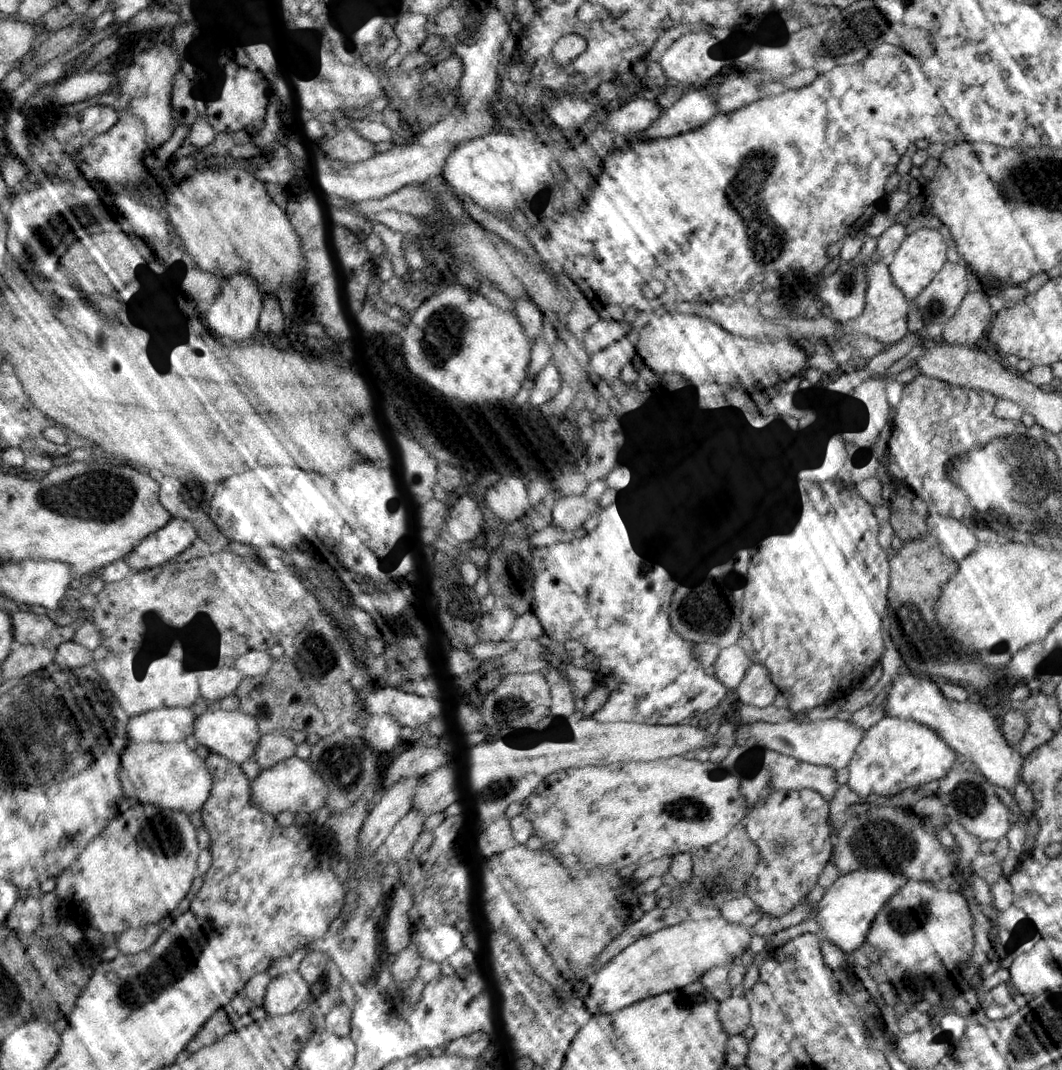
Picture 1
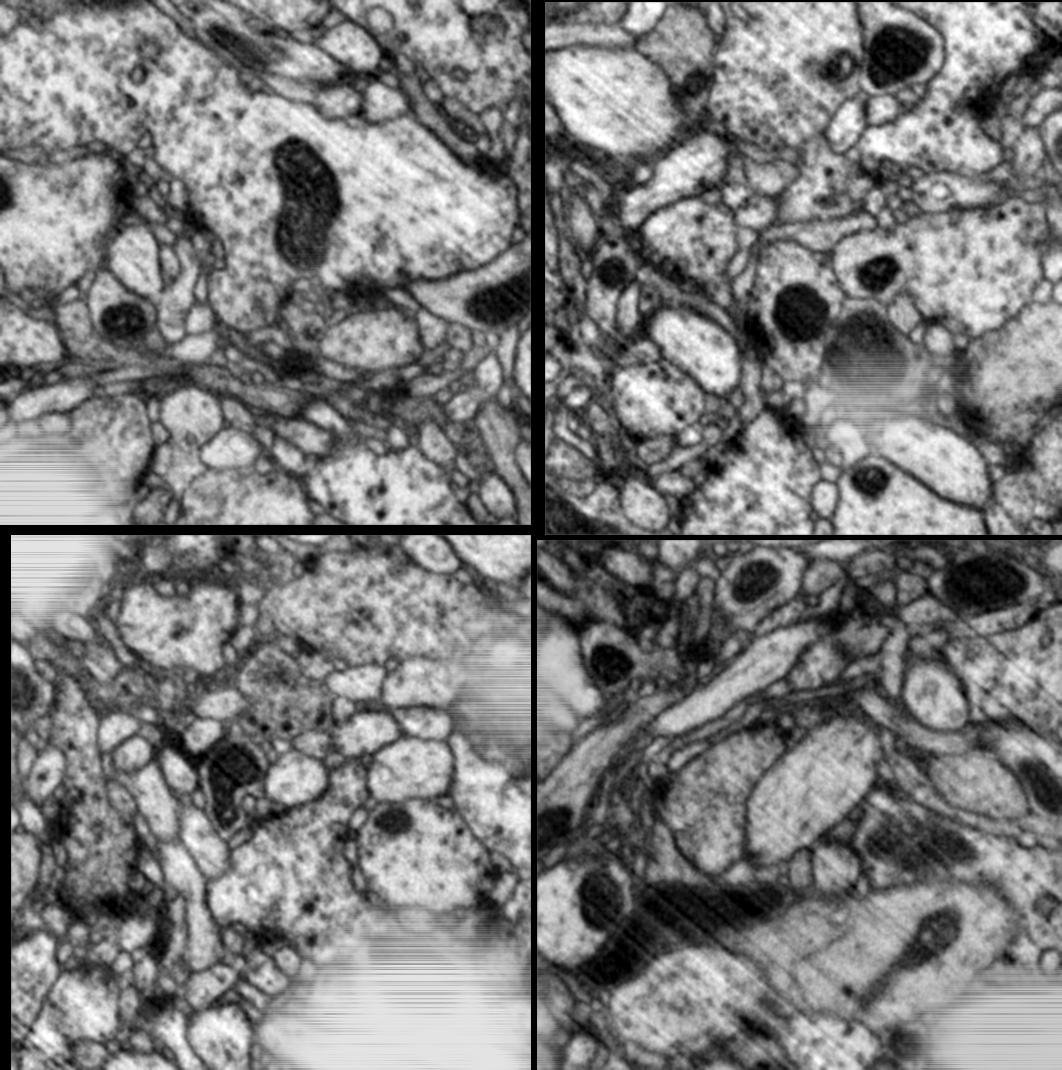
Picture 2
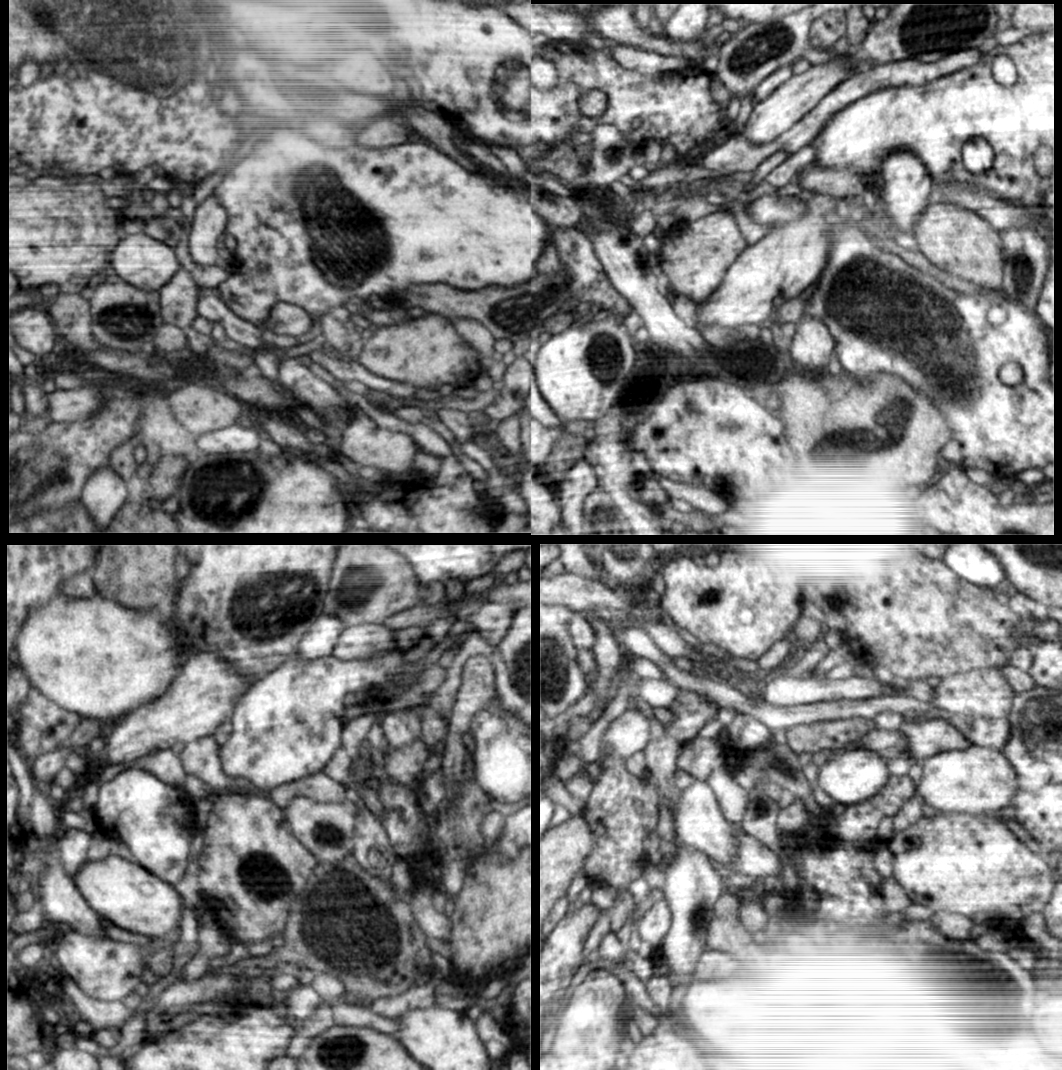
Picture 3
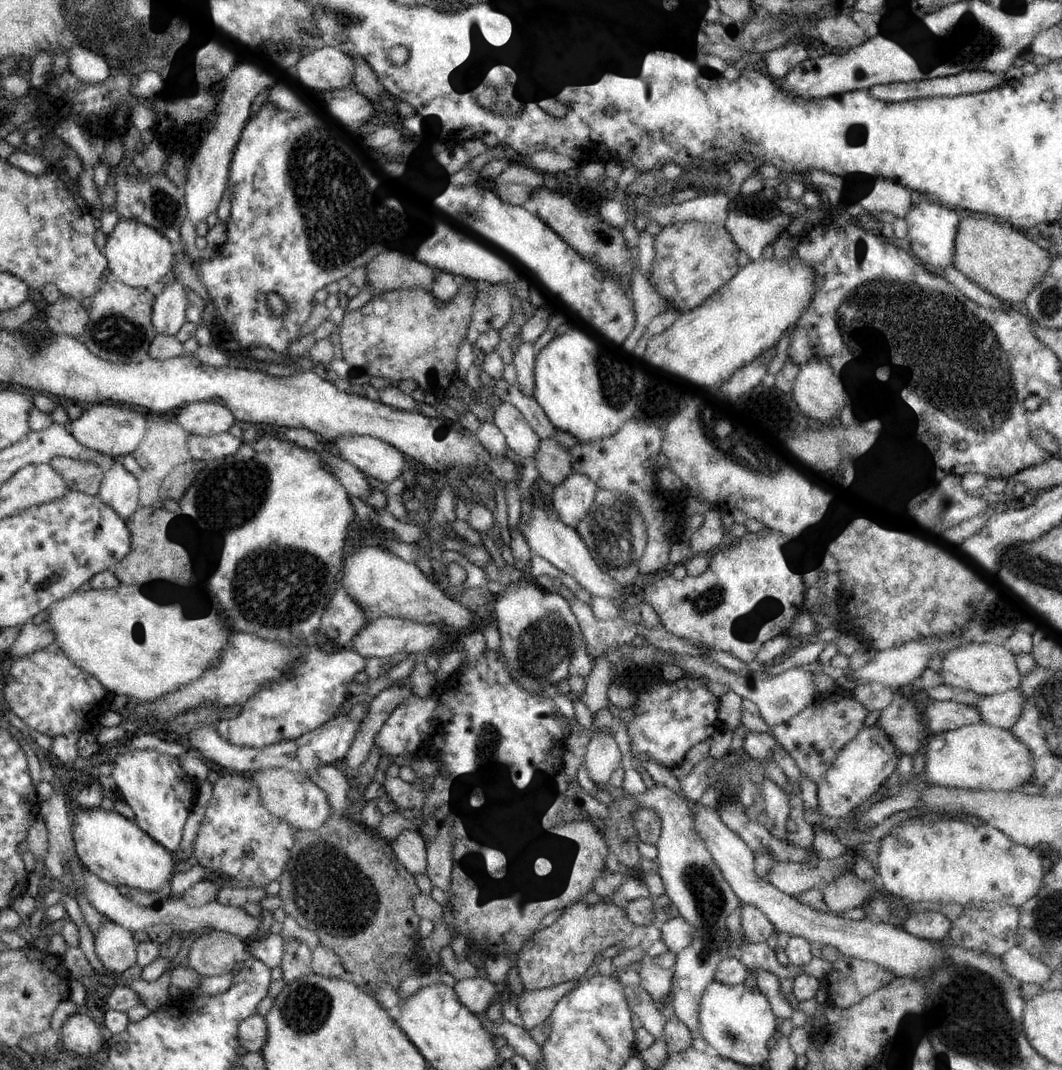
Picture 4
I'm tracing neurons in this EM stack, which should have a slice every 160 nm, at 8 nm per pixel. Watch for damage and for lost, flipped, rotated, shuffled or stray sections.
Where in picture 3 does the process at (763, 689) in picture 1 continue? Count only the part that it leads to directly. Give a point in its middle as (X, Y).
(319, 641)

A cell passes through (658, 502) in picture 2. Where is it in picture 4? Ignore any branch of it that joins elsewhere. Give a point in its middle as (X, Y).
(79, 1033)

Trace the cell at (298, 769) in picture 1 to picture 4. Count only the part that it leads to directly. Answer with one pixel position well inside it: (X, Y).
(866, 760)

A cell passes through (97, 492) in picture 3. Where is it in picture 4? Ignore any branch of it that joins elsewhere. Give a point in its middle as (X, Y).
(120, 490)

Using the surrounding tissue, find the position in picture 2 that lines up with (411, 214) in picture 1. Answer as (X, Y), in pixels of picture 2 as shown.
(619, 760)

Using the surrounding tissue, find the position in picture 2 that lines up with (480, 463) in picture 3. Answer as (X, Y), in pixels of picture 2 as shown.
(449, 469)

